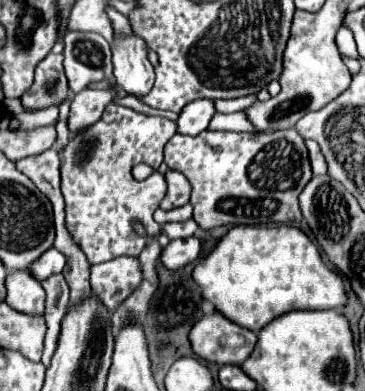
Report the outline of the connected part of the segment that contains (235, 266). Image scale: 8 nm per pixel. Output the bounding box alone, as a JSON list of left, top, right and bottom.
[192,223,346,333]

